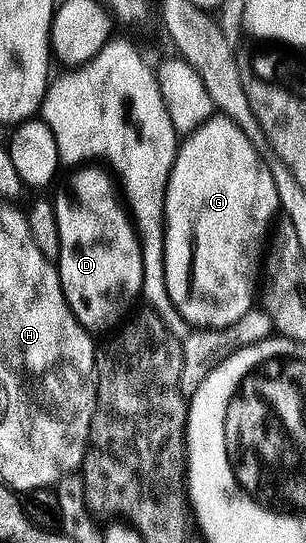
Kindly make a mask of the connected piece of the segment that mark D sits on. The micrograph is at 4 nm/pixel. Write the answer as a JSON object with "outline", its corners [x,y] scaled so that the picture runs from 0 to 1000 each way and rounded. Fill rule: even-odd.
{"outline":[[[261,308],[245,319],[248,328],[212,348],[186,346],[176,361],[190,433],[203,433],[190,483],[203,536],[229,573],[278,606],[376,608],[422,582],[418,567],[461,552],[471,457],[458,453],[458,435],[444,431],[415,383],[386,368],[386,348],[356,313]]]}

